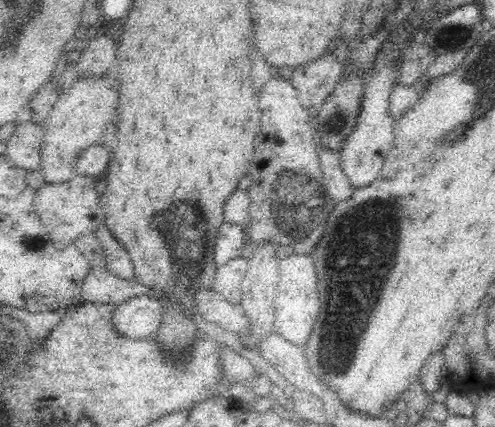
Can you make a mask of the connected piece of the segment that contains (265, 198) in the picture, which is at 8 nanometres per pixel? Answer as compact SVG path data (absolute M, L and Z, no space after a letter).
M271 76L263 85L263 89L259 89L259 87L257 89L261 117L260 133L256 135L253 161L249 163L248 168L248 173L252 175L252 182L246 189L250 199L248 209L250 241L254 244L273 242L276 246L289 245L295 254L309 254L323 235L327 217L336 204L328 192L321 164L319 164L315 131L309 127L310 109L300 104L297 90L291 86L287 77L275 78Z

